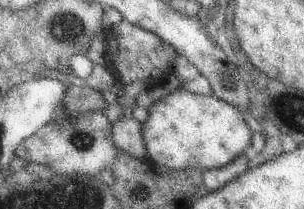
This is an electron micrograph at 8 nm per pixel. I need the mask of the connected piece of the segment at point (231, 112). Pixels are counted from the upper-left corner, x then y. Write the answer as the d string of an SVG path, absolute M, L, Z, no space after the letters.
M180 89L167 93L148 109L148 119L142 124L144 144L148 148L148 160L158 166L184 171L192 168L200 170L224 168L244 153L251 153L253 133L242 111L237 107L219 100L214 95L198 95Z

